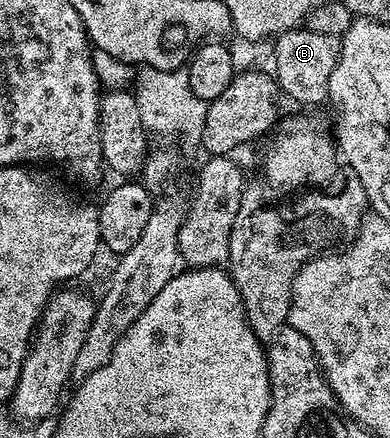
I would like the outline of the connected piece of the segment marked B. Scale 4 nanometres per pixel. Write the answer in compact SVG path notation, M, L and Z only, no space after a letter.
M306 27L290 29L274 38L275 69L273 76L284 98L292 97L303 105L319 105L327 101L327 84L333 67L337 67L340 38Z

